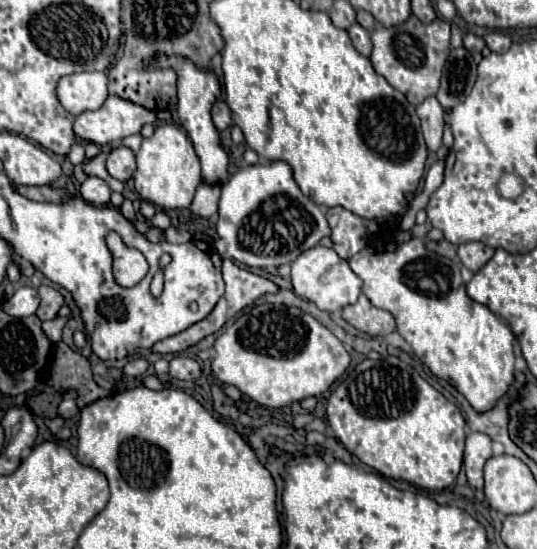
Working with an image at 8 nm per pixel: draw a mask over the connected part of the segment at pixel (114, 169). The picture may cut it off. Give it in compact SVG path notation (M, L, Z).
M119 146L119 148L111 150L111 154L107 156L107 172L113 178L121 180L121 182L129 180L131 174L135 172L135 156L133 156L133 152L129 148L125 148L125 146Z

